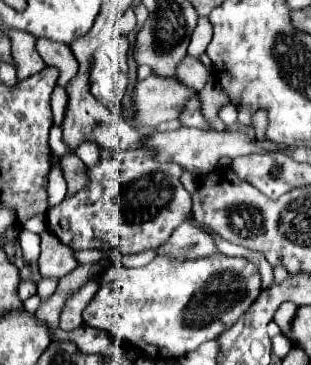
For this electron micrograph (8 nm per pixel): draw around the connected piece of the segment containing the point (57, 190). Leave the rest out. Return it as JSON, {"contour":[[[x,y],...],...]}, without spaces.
{"contour":[[[59,163],[53,165],[49,173],[49,207],[59,205],[67,195],[67,181],[63,177],[63,169]]]}

